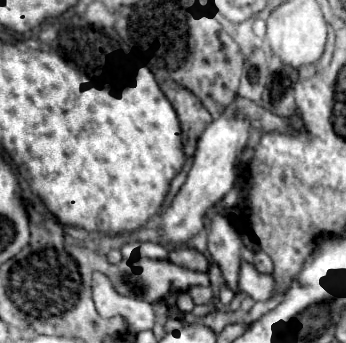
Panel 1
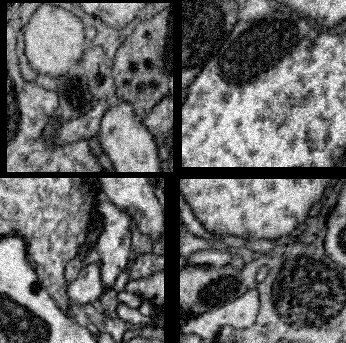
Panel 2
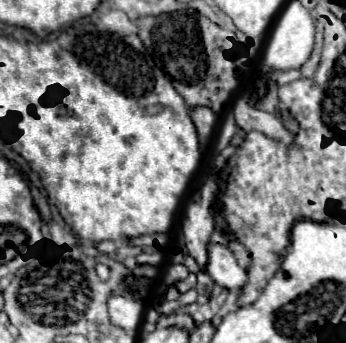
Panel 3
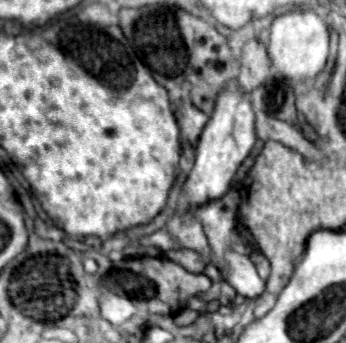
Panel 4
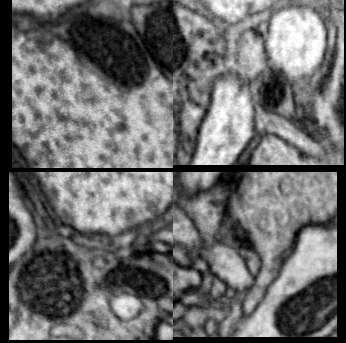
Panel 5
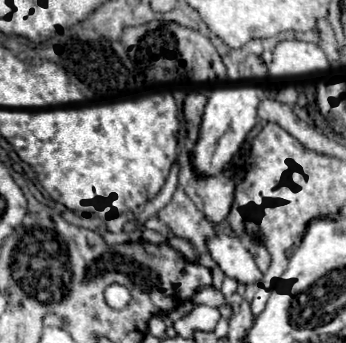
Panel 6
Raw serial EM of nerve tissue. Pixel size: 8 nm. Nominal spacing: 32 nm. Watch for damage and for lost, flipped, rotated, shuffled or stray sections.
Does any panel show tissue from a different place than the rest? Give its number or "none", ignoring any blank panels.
none

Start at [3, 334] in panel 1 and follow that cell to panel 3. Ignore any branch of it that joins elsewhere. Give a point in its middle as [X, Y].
[1, 337]

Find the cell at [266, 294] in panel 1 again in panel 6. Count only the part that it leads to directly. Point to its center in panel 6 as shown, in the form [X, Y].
[230, 254]

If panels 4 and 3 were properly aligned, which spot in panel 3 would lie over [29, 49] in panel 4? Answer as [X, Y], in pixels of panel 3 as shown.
[43, 55]

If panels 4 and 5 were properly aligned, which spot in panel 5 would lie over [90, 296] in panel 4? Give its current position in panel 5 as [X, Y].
[99, 292]

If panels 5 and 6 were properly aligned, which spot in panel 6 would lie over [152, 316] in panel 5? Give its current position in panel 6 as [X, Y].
[143, 309]

